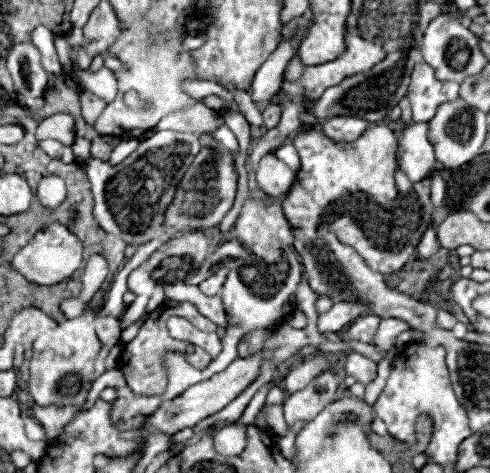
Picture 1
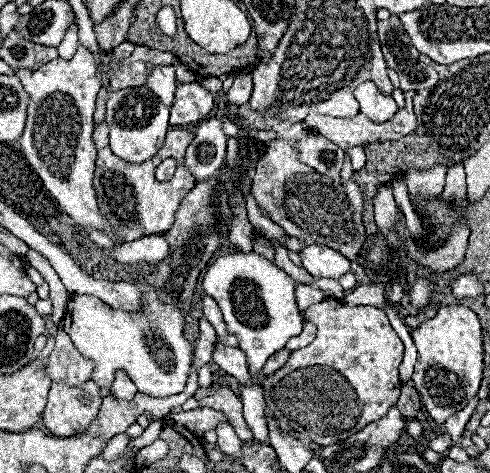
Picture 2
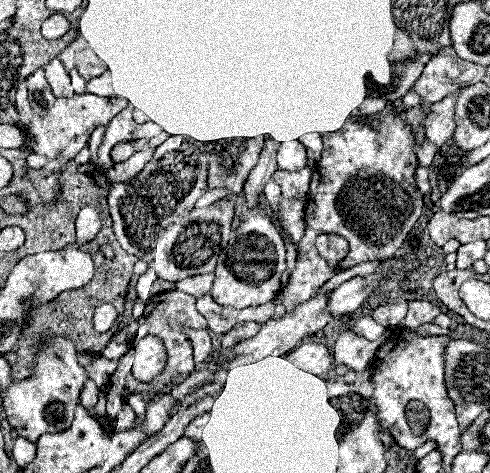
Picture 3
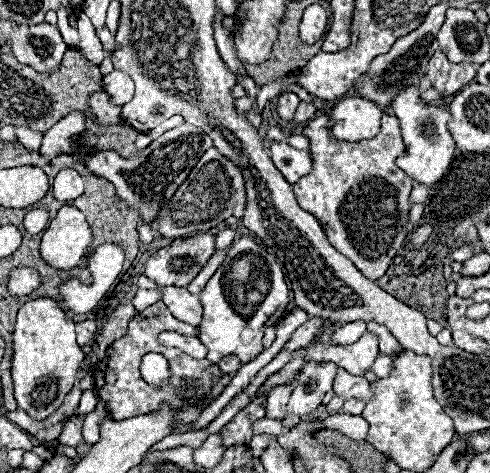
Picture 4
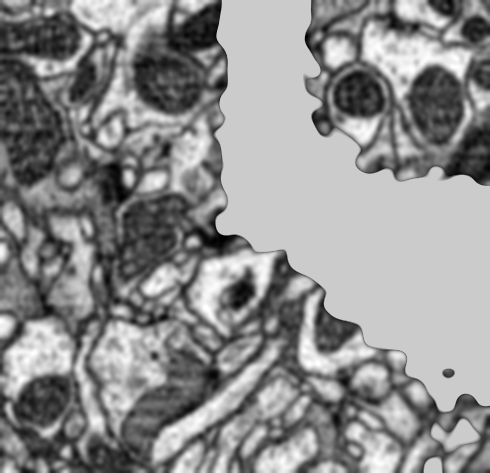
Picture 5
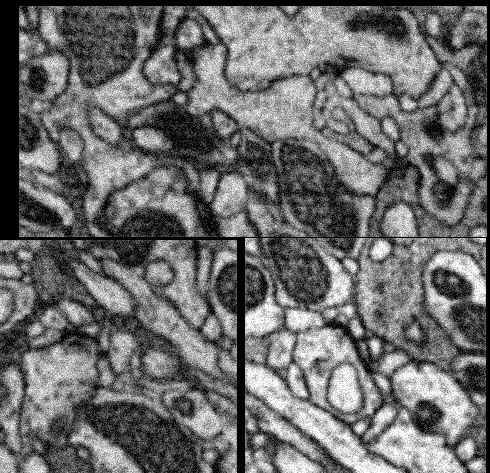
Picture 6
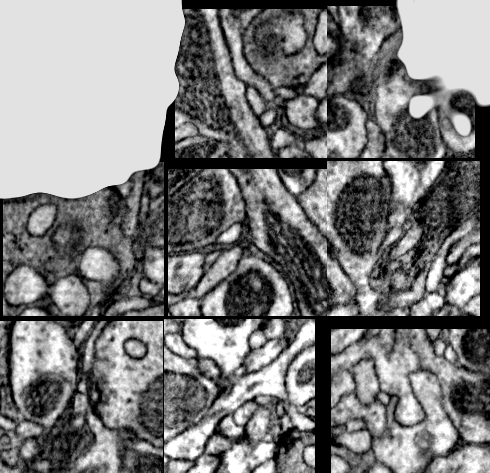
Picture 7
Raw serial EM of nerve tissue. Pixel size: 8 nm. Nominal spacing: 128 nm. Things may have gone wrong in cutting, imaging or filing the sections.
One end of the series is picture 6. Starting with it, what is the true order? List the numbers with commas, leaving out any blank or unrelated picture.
6, 3, 1, 4, 7, 2, 5

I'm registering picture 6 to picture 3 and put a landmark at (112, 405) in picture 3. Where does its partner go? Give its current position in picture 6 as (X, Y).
(376, 401)

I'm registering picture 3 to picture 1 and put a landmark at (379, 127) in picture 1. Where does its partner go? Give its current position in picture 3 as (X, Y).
(401, 103)

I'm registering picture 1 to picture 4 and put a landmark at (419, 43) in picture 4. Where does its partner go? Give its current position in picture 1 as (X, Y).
(402, 51)

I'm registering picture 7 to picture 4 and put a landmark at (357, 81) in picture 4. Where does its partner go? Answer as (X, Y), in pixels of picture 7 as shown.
(342, 87)

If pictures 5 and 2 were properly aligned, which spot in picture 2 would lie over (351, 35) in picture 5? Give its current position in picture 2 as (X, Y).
(140, 53)

